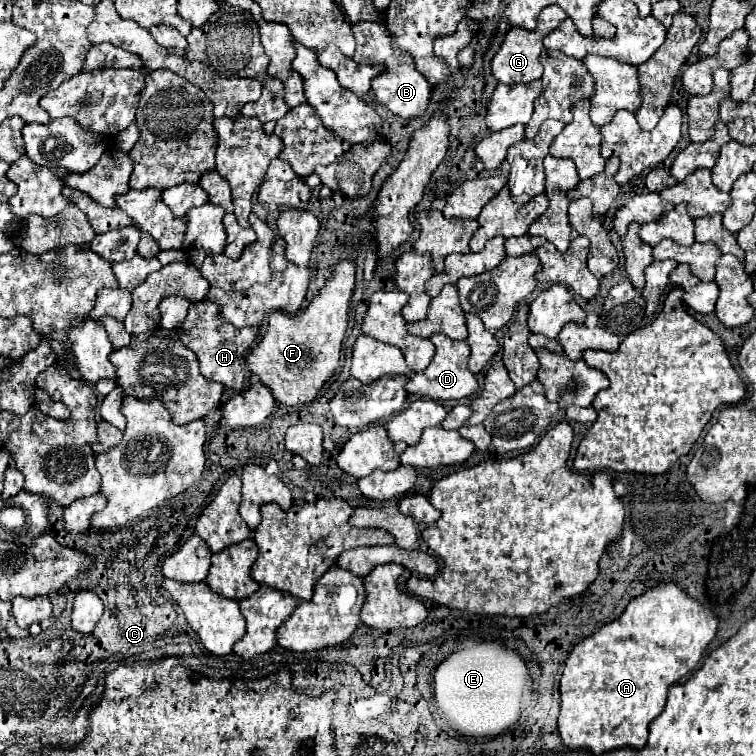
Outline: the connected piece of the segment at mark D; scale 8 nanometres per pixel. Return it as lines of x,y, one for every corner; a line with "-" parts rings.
433,334
431,340
437,346
437,352
435,352
429,368
423,372
417,372
407,382
407,392
413,396
431,398
431,400
461,400
461,398
473,396
479,390
479,384
477,384
475,374
471,374
471,370
467,368
467,356
471,352
467,348
467,342
451,340
443,334

